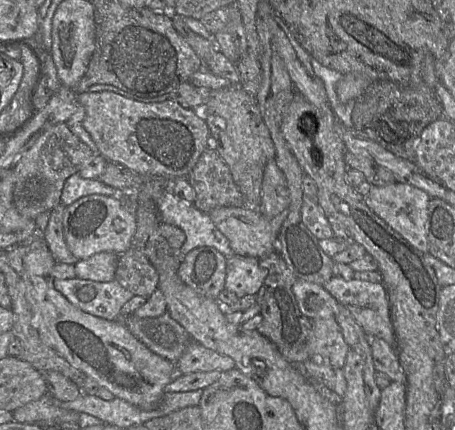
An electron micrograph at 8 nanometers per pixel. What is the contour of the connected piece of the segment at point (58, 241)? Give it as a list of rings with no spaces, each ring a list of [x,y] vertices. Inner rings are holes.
[[[60,203],[49,212],[47,227],[42,232],[42,239],[48,246],[56,263],[76,264],[79,260],[69,251],[63,229],[65,206]]]

